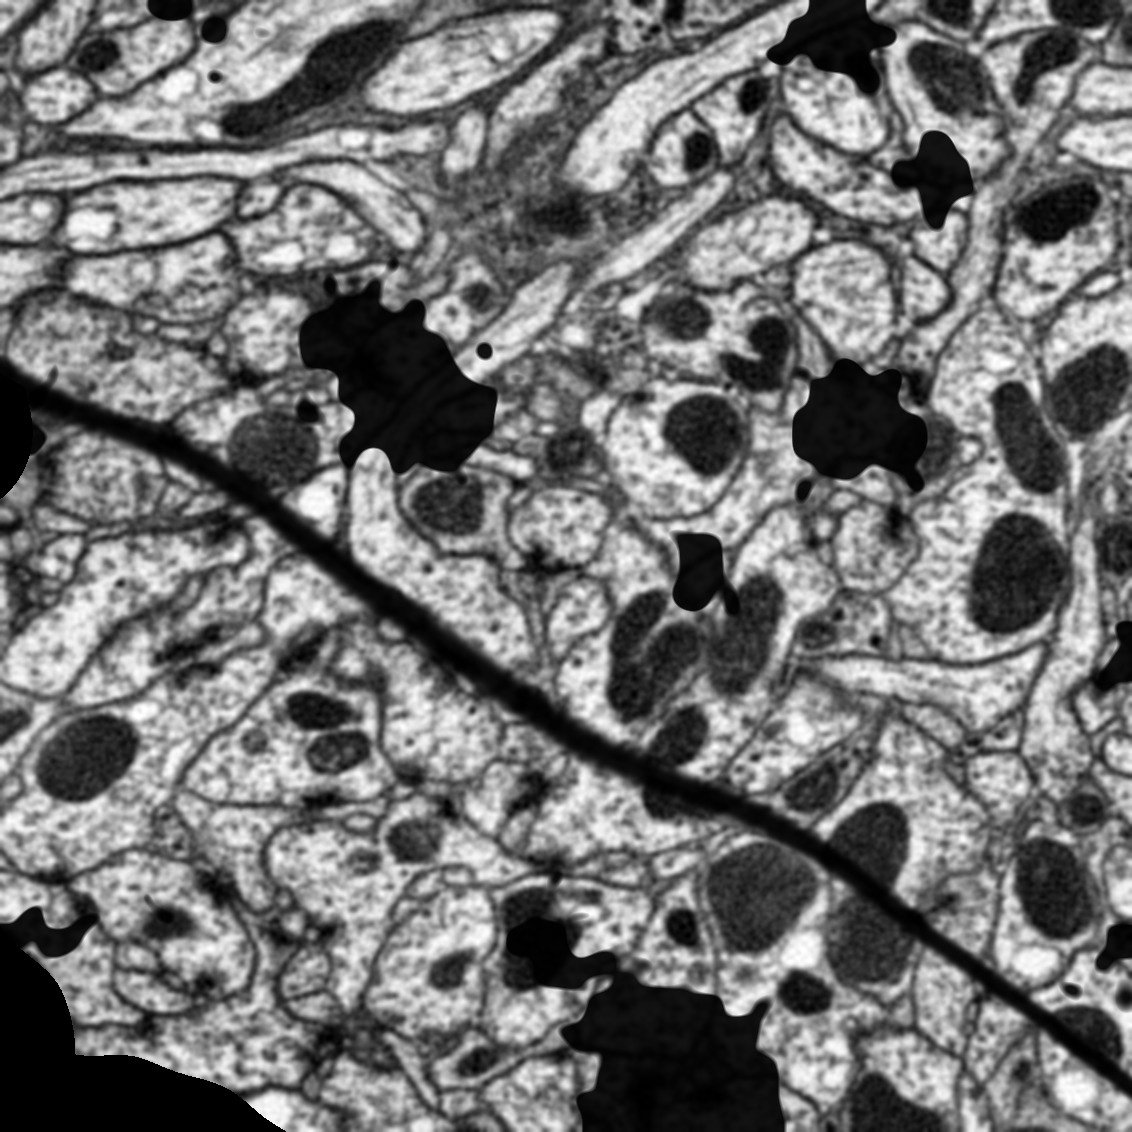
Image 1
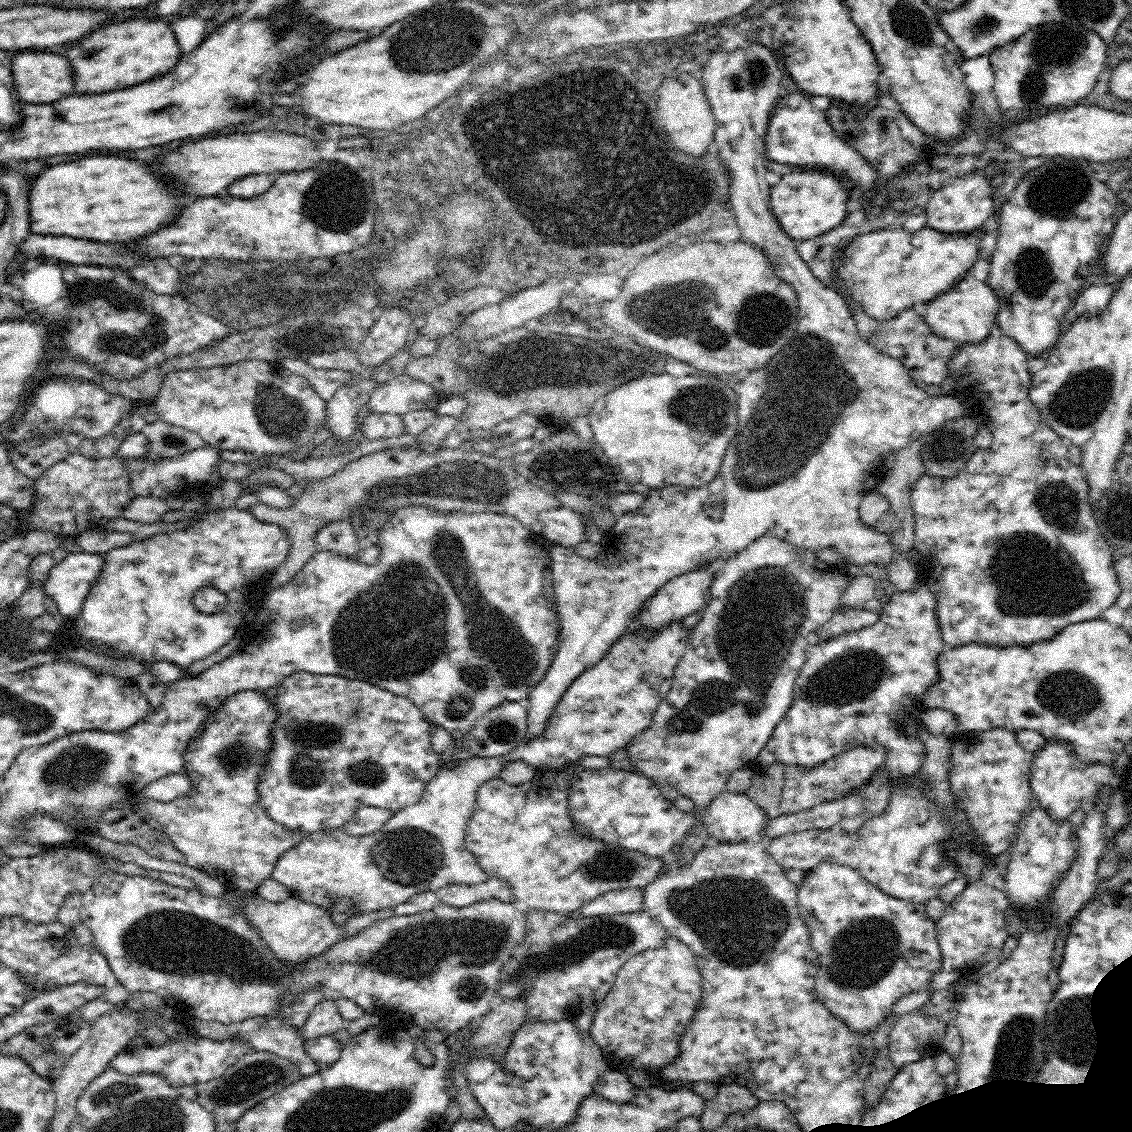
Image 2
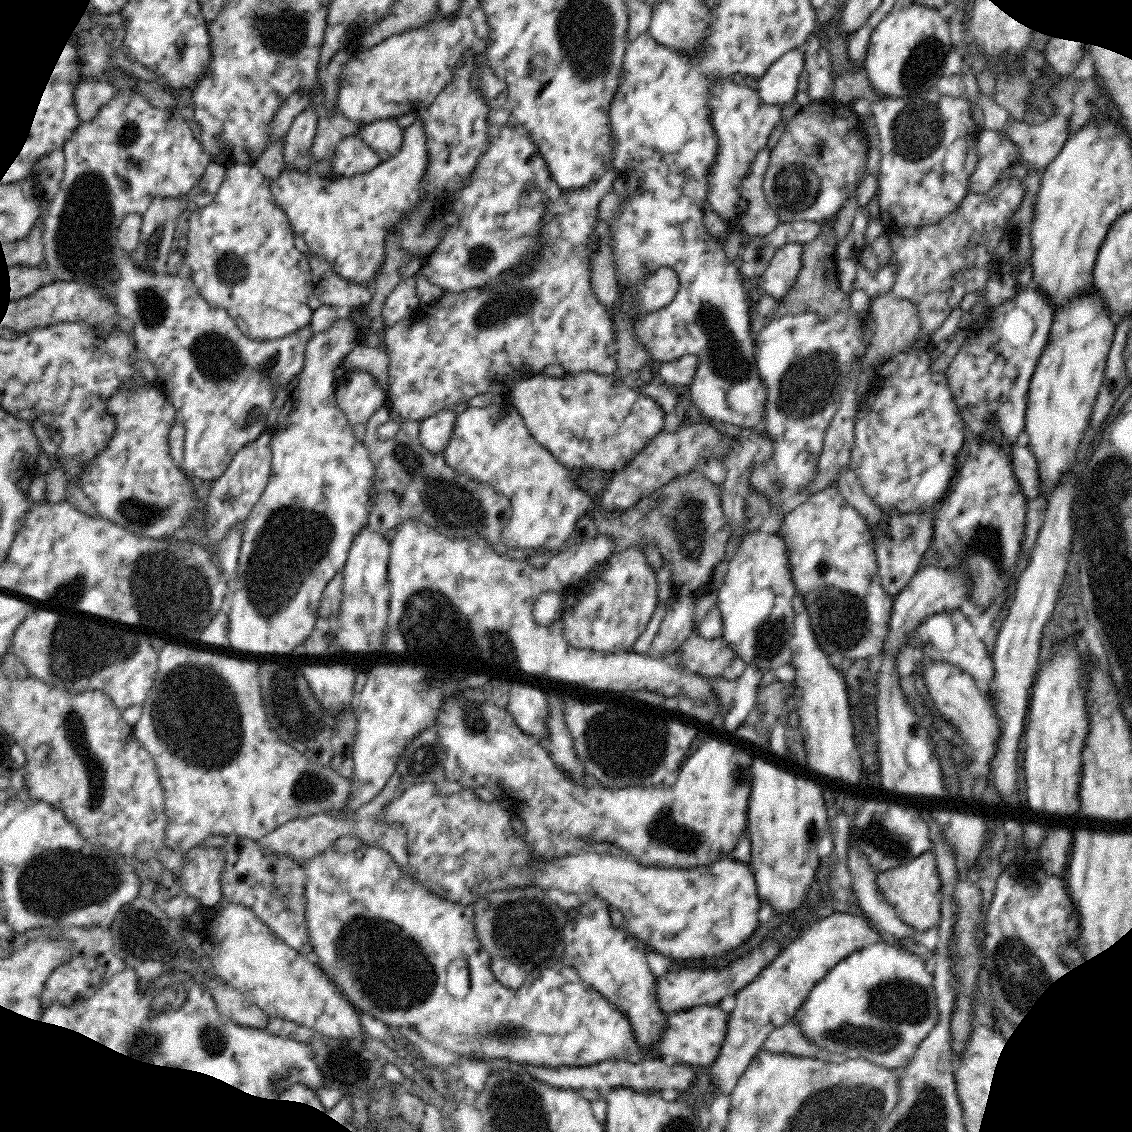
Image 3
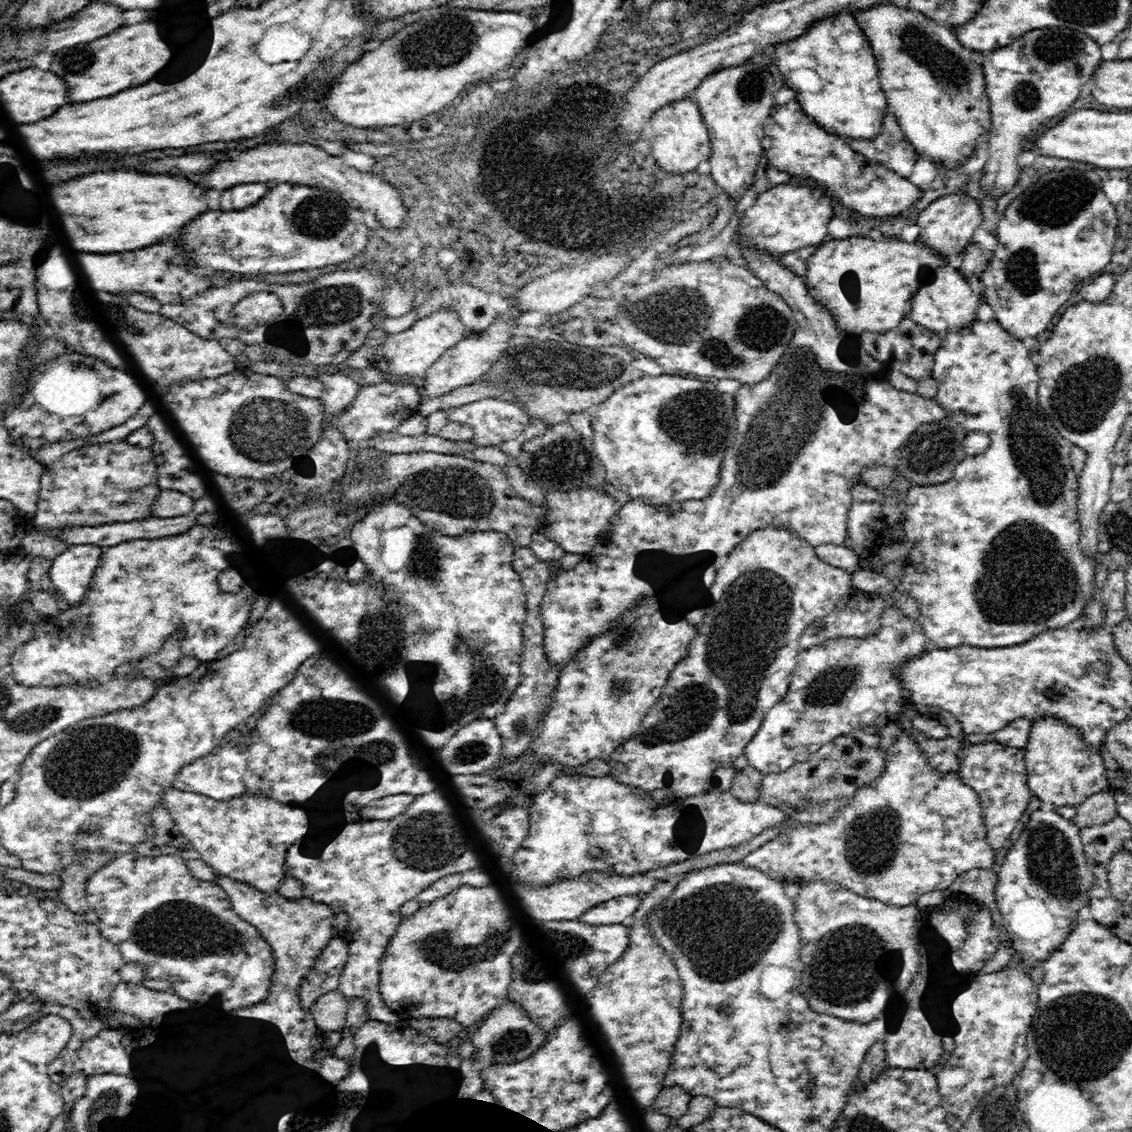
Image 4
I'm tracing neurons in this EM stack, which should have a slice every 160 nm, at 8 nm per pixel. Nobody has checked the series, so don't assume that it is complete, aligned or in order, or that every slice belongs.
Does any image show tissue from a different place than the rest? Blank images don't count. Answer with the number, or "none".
none

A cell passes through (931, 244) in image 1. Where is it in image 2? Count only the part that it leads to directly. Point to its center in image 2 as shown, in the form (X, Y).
(964, 206)

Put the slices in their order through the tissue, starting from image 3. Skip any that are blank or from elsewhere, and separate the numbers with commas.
3, 1, 4, 2

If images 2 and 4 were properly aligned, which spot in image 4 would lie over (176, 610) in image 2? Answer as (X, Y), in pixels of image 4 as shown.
(196, 597)

